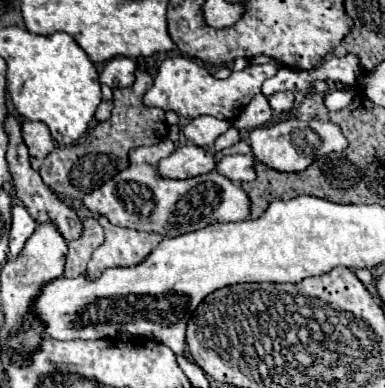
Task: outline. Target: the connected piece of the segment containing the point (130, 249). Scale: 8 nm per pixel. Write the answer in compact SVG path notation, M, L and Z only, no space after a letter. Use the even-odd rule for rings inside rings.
M104 216L98 220L104 228L106 240L102 246L98 246L88 262L88 276L100 276L104 268L110 266L128 266L128 264L140 264L152 248L162 240L158 232L140 232L130 228L112 226Z

